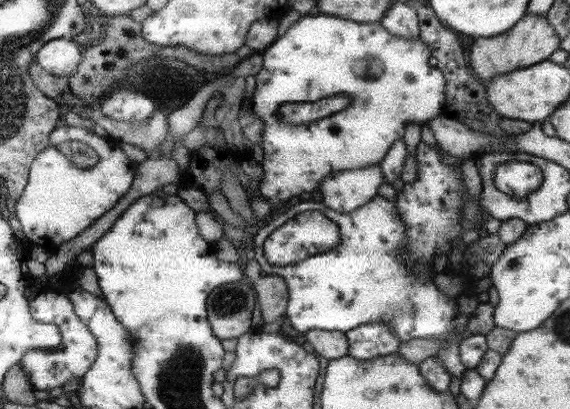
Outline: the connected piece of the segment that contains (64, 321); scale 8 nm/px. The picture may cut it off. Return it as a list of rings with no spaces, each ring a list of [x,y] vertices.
[[[43,291],[39,292],[36,296],[32,297],[30,301],[31,310],[33,318],[40,323],[51,324],[59,328],[61,332],[62,341],[57,349],[33,349],[28,350],[21,357],[21,368],[25,370],[25,376],[29,380],[29,384],[33,386],[36,391],[51,391],[53,388],[63,388],[63,385],[67,381],[82,381],[83,375],[89,372],[92,368],[93,363],[97,360],[97,353],[100,352],[99,343],[96,340],[96,336],[92,334],[88,326],[85,326],[84,321],[76,314],[75,307],[71,299],[67,296],[61,296],[61,292],[53,294],[53,292],[47,292],[45,294]]]

